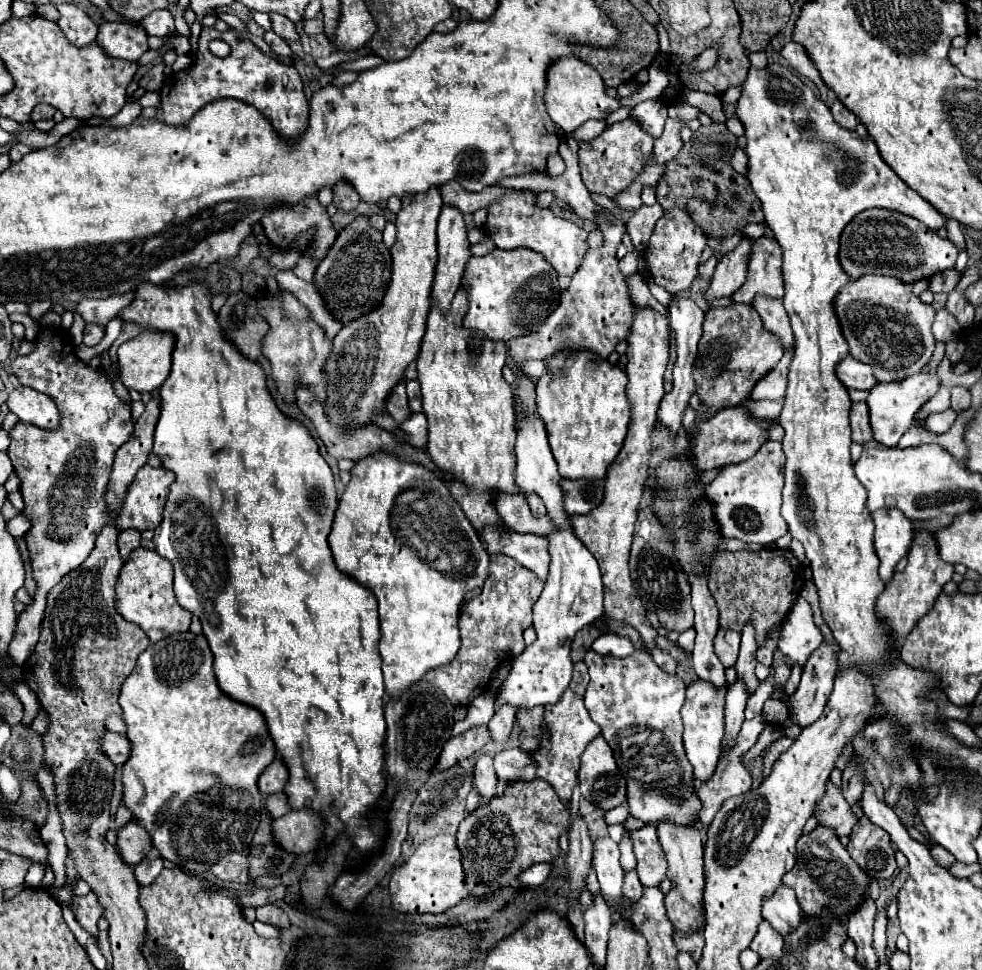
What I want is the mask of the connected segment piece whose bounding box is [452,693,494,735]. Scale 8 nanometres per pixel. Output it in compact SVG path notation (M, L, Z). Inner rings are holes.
M484 693L484 695L478 695L478 697L470 703L470 709L468 709L466 719L454 723L452 733L454 733L454 735L460 735L460 733L468 731L470 727L484 725L484 723L490 721L492 715L494 715L494 697L490 697L490 693L488 693L488 695L486 695L486 693Z

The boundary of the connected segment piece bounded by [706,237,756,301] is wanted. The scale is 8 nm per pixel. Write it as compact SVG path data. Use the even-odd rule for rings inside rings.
M744 237L736 249L732 249L730 253L726 253L718 259L714 277L706 291L708 301L718 299L718 297L730 297L738 287L742 287L742 283L746 281L754 243L756 243L756 239Z

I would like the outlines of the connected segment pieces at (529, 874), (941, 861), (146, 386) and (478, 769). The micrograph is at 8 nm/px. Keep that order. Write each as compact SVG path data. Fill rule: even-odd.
M538 863L538 865L532 865L526 873L522 873L520 881L526 887L538 887L550 877L550 873L552 873L552 865L550 863Z
M932 845L932 847L930 847L930 855L932 855L932 859L934 859L938 865L942 865L942 867L950 867L950 865L954 863L954 857L952 857L946 849L942 849L940 845Z
M142 331L128 343L122 343L118 349L118 365L120 365L120 379L128 389L138 393L156 391L170 375L172 365L172 335L158 333L158 331Z
M488 753L480 755L478 761L476 761L476 767L474 767L474 783L476 783L476 789L480 791L480 795L484 799L490 799L496 793L498 777L494 773L494 759Z

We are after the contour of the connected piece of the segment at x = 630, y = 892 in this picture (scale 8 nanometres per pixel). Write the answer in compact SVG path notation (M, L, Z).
M634 869L626 871L626 875L624 875L624 893L630 901L636 901L638 897L642 897L642 883Z

